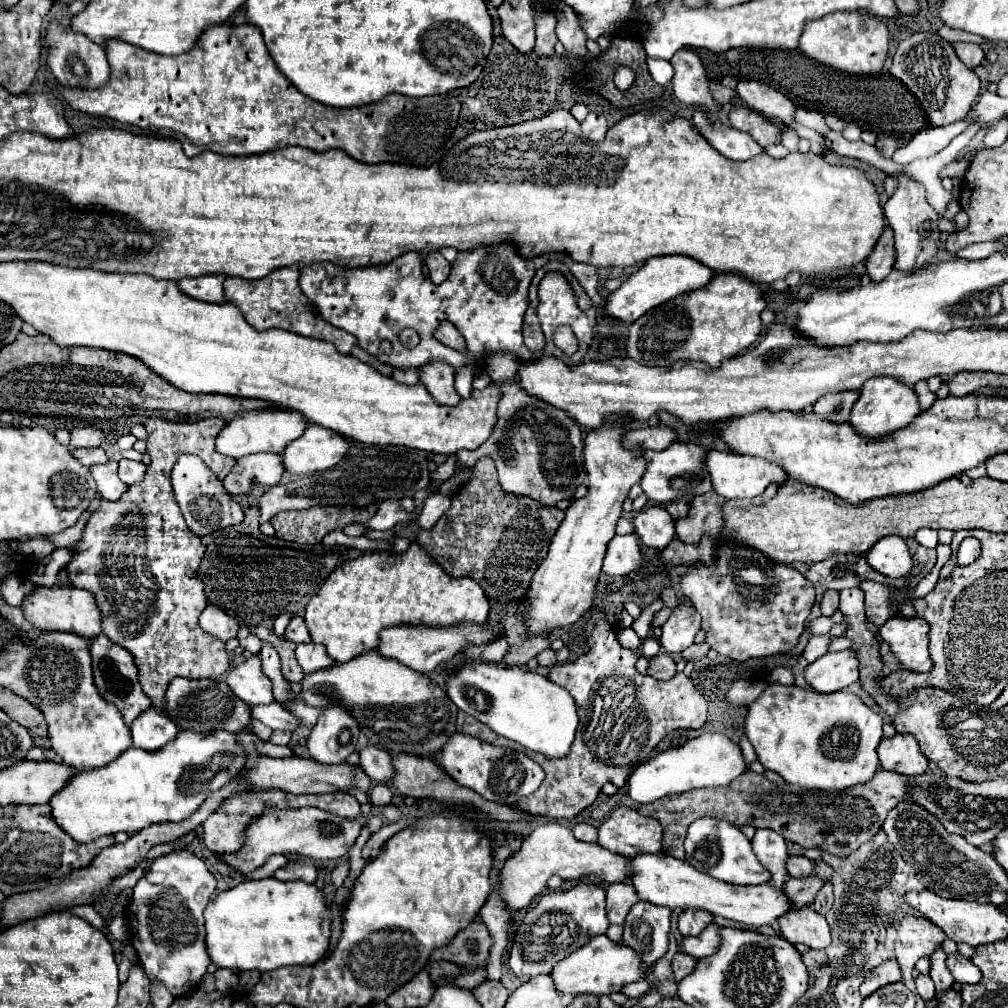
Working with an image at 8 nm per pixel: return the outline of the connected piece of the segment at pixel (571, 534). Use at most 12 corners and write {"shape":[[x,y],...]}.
{"shape":[[614,420],[520,604],[530,634],[594,606],[622,502],[646,470]]}

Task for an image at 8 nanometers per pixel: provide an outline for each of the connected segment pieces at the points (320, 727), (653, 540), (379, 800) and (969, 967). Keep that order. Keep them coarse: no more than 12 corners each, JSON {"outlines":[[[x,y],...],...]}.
{"outlines":[[[342,706],[324,708],[308,736],[322,764],[356,750],[360,724]],[[660,506],[634,518],[638,538],[662,550],[674,538],[674,518]],[[385,786],[373,787],[369,793],[371,804],[389,804],[393,796]],[[962,954],[946,960],[952,976],[962,984],[980,980],[978,968]]]}

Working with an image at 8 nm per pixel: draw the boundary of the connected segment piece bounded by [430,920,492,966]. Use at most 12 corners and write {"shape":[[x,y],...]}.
{"shape":[[472,922],[430,962],[478,966],[488,960],[492,938],[484,922]]}

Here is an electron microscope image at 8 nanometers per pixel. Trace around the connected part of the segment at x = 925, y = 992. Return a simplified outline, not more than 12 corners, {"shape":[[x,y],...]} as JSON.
{"shape":[[928,974],[916,978],[916,990],[924,1002],[936,994]]}

